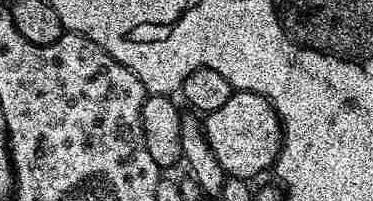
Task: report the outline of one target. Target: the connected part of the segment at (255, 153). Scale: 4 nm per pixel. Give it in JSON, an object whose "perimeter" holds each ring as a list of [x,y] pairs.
{"perimeter":[[[235,91],[221,105],[221,109],[210,112],[205,119],[205,130],[207,132],[207,144],[213,149],[213,156],[221,163],[221,169],[232,179],[254,180],[254,175],[259,175],[262,171],[270,172],[275,166],[276,159],[279,158],[279,150],[283,148],[283,121],[279,114],[275,112],[275,107],[271,101],[263,95],[258,95],[252,91]]]}

